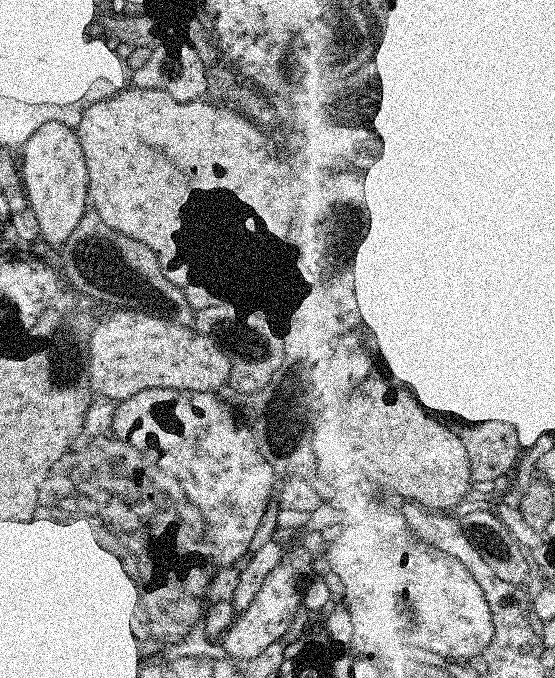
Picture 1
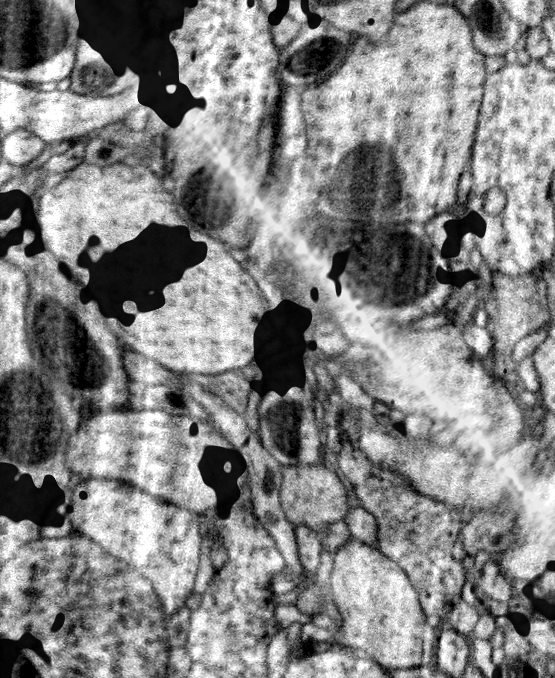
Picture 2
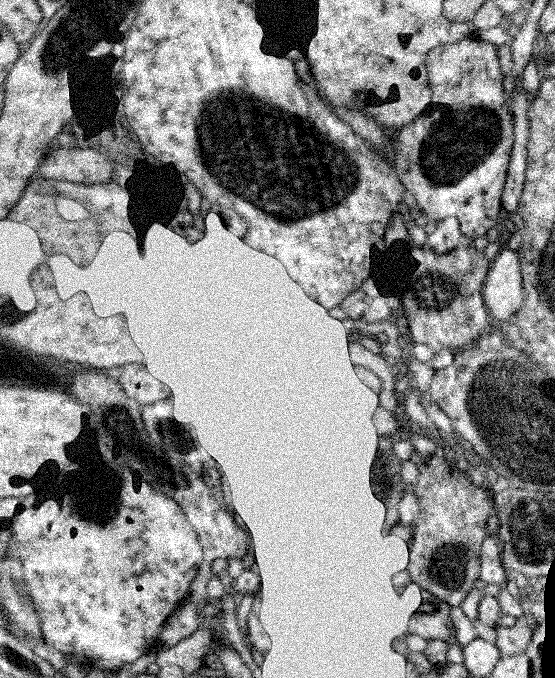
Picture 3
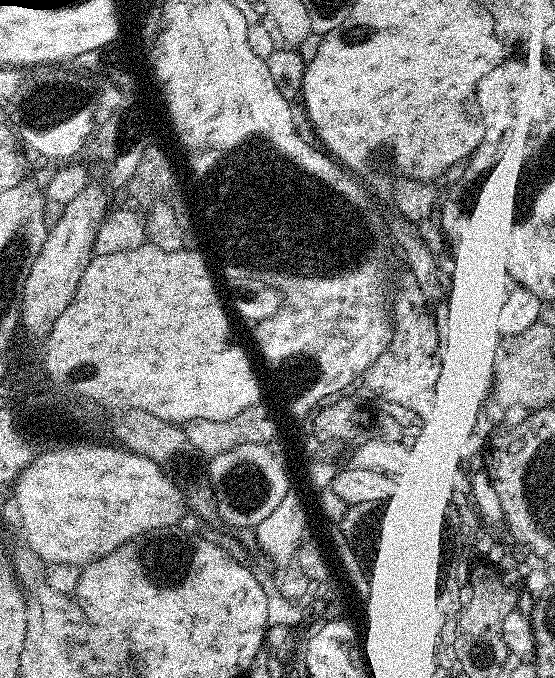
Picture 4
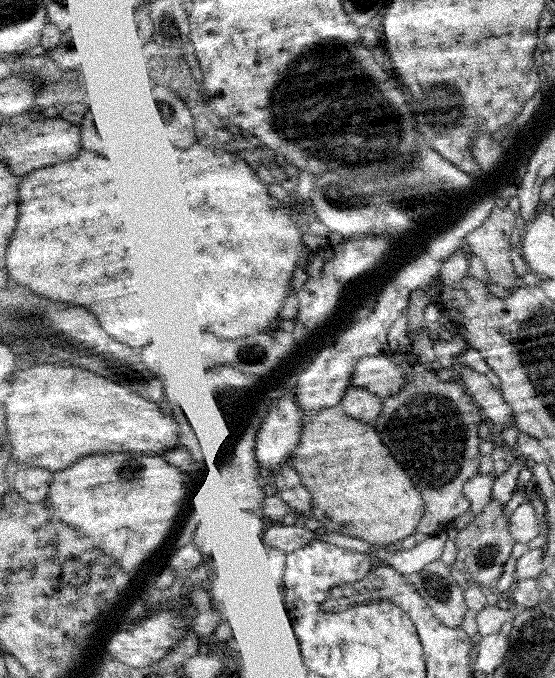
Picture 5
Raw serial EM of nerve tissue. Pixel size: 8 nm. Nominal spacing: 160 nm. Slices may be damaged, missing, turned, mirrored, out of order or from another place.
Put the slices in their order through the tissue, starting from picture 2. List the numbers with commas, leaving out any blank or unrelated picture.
2, 1, 5, 4, 3

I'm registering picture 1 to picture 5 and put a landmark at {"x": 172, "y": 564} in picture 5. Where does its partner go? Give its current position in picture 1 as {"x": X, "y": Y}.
{"x": 267, "y": 540}

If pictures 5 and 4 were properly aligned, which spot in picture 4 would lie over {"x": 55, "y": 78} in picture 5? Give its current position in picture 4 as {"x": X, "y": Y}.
{"x": 114, "y": 164}

